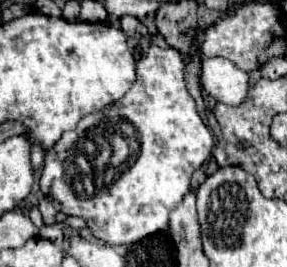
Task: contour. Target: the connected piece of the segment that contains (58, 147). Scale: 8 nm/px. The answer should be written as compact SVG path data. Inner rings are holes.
M152 45L142 61L136 63L136 83L128 93L102 111L82 117L76 129L62 133L60 141L46 151L40 189L52 199L54 207L64 215L82 217L88 229L104 243L136 243L148 235L168 229L168 215L174 211L190 189L192 173L208 159L214 145L212 133L196 113L194 99L184 83L184 59L176 49L160 49ZM110 131L122 135L130 147L130 155L120 165L110 165Z

